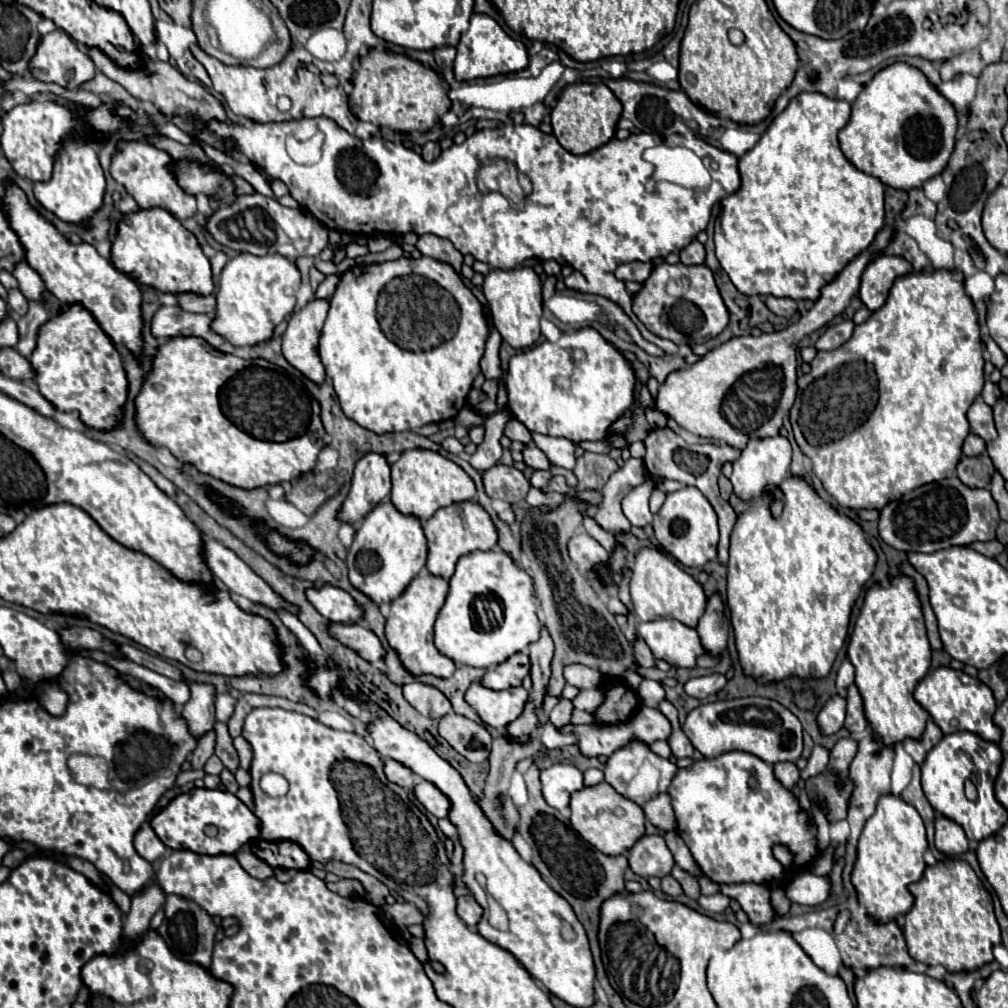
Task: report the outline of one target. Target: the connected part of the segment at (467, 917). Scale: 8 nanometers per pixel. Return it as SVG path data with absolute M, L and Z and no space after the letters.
M466 894L466 896L458 896L458 908L456 908L458 916L462 918L462 922L470 928L474 928L478 924L478 920L482 918L482 908L478 906L478 902Z

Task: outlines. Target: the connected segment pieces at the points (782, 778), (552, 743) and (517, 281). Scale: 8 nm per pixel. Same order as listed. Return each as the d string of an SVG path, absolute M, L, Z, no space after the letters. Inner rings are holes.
M780 762L778 766L774 766L774 776L776 776L776 780L778 780L784 788L792 790L794 784L800 780L800 770L796 768L796 764Z
M547 721L543 728L539 730L539 737L541 745L551 750L577 743L575 734L572 734L572 732L567 734L557 732L550 721Z
M532 268L514 270L492 270L484 280L484 296L490 302L494 316L494 326L502 334L504 342L512 348L528 348L540 338L540 318L542 318L542 290L540 278Z

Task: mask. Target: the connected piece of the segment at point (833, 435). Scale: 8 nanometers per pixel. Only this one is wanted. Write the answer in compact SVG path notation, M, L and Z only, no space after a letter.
M934 270L930 274L908 274L894 282L890 296L882 308L878 308L864 324L858 324L852 332L852 338L842 344L838 350L832 352L818 352L816 358L810 362L812 370L798 380L798 396L790 410L790 422L794 428L794 438L800 450L812 460L812 472L820 478L824 490L844 508L850 510L882 510L888 502L898 500L900 496L944 478L954 476L956 464L962 458L962 444L966 434L970 432L966 412L970 404L976 400L984 386L984 358L982 358L982 342L980 342L980 328L974 312L972 300L966 296L962 282L952 278L950 270Z

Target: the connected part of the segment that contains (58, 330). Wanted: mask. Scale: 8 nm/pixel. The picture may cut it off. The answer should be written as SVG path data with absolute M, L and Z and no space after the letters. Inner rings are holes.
M70 304L68 308L54 314L48 322L44 322L38 330L38 342L30 356L32 370L36 374L36 384L40 394L62 412L78 412L80 420L96 430L110 430L118 424L120 418L120 404L126 402L126 374L122 368L120 352L116 350L110 336L100 328L96 318L82 306Z

